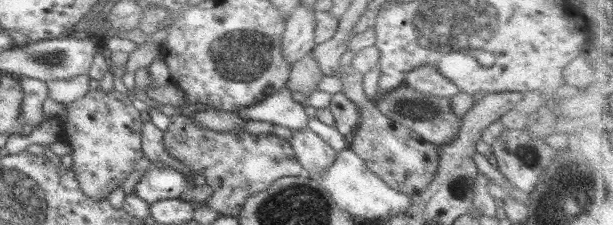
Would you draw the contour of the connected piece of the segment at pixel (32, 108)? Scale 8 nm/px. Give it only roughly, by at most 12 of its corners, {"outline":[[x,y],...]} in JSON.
{"outline":[[19,76],[23,89],[19,122],[32,127],[45,119],[45,82]]}

